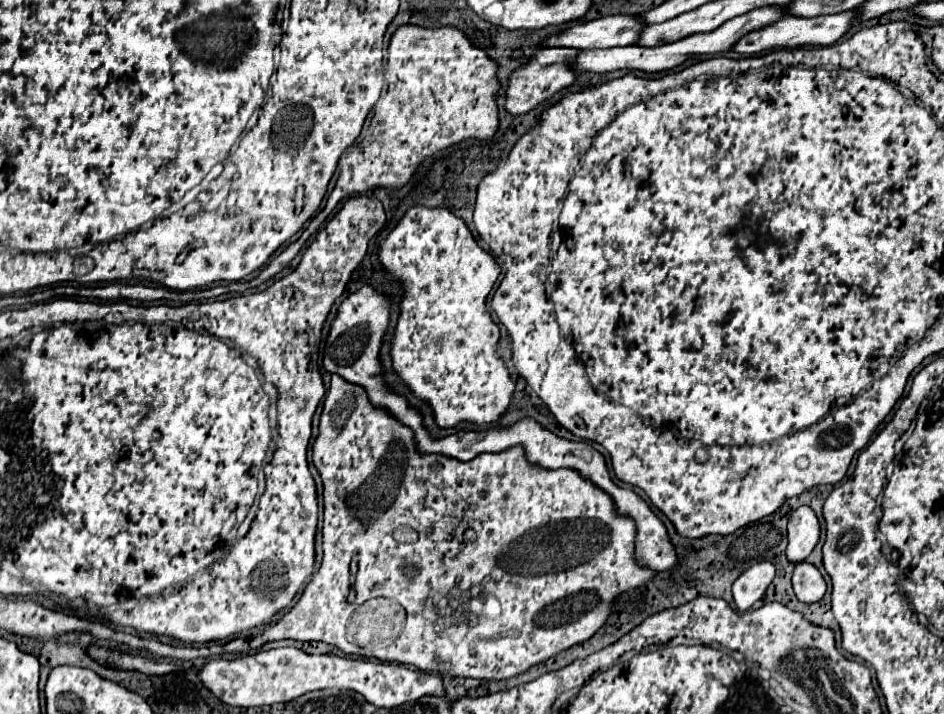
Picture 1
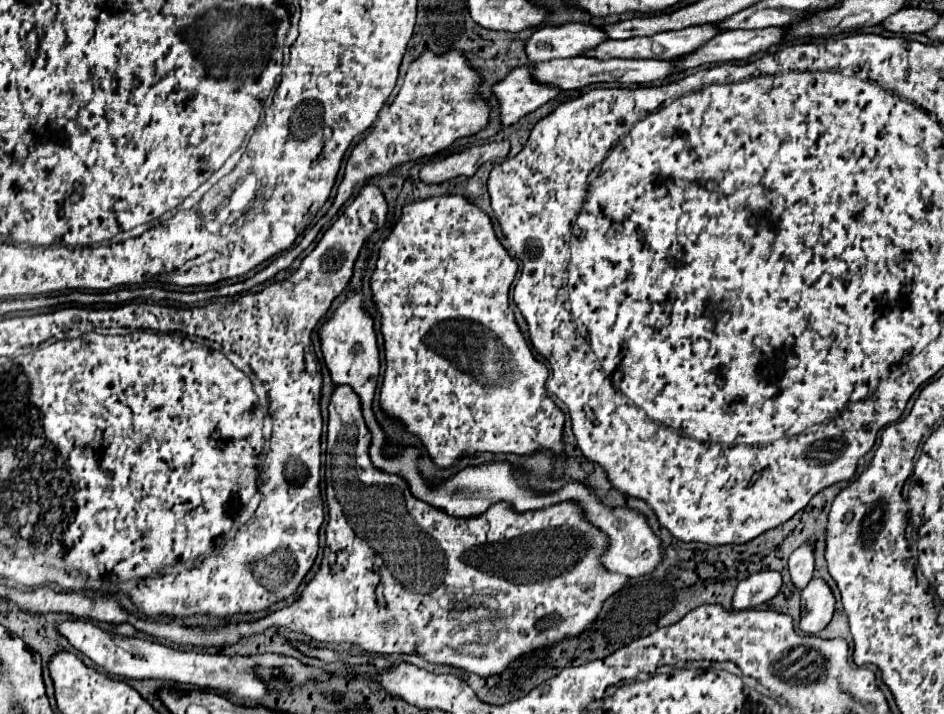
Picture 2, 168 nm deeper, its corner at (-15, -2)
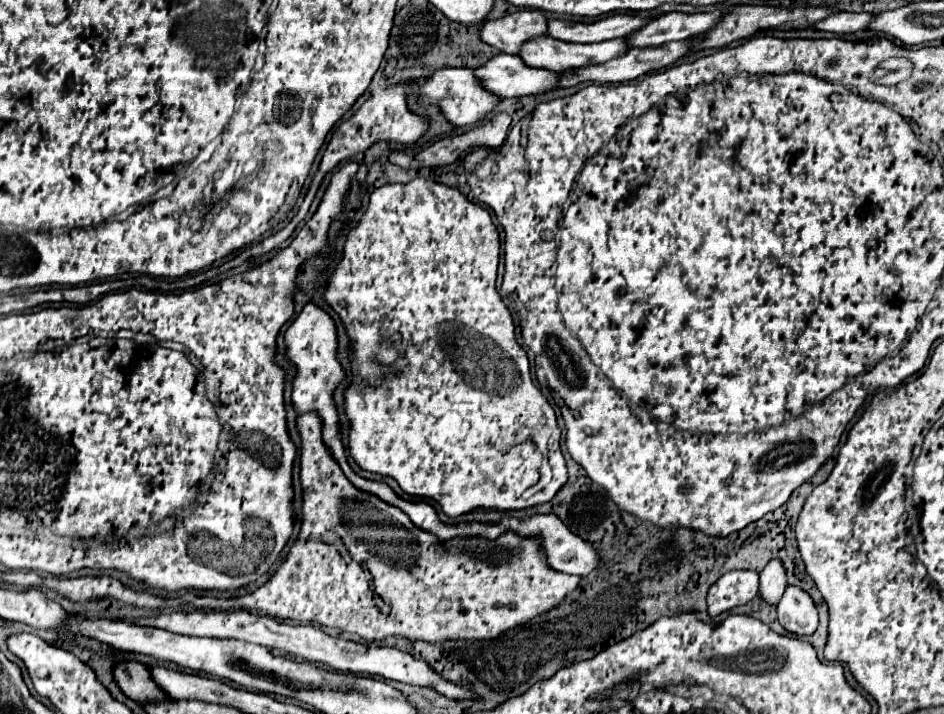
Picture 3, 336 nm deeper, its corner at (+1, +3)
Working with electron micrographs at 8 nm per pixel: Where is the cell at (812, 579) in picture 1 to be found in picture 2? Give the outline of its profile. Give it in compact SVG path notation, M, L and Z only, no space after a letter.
M812 578L802 590L802 622L800 628L806 634L816 634L828 626L834 614L834 594L826 580Z

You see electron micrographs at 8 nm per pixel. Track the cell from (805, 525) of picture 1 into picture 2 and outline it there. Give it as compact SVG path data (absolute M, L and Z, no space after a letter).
M808 540L796 548L788 560L790 576L796 588L804 588L814 574L814 542Z

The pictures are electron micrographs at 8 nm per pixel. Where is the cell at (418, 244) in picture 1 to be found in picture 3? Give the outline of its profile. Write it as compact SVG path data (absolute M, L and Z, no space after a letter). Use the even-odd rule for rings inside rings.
M416 177L408 183L392 183L392 185L382 185L370 193L370 203L362 219L354 229L350 229L346 243L344 243L344 253L340 263L334 267L334 273L328 277L326 289L324 289L324 301L328 307L332 307L344 325L350 325L352 319L358 319L364 325L370 325L378 319L384 319L380 327L380 335L388 333L388 341L394 337L394 331L398 329L400 341L396 343L396 349L402 353L402 357L396 361L400 367L398 375L388 373L384 381L378 387L362 387L362 389L346 389L344 393L344 411L348 417L348 451L350 457L356 461L356 465L364 471L376 473L376 475L388 475L398 481L400 489L412 497L432 497L440 503L444 515L448 517L458 517L464 513L470 513L474 509L488 509L488 511L522 511L540 503L552 501L556 491L568 481L568 471L564 456L560 449L561 430L557 424L557 417L554 409L550 407L548 399L542 395L542 391L532 383L530 375L530 361L526 351L518 345L516 341L516 327L512 321L512 315L508 307L502 303L498 291L496 291L496 269L498 269L498 253L500 253L500 239L498 239L498 229L494 227L490 213L468 201L456 187L446 187L442 183L430 181ZM551 433L548 441L548 453L545 458L549 458L551 467L549 468L549 483L539 481L537 488L530 491L534 495L526 495L526 491L520 489L520 461L528 459L532 461L536 457L520 457L520 455L508 455L510 449L516 443L532 438L537 446L543 446L544 434Z

